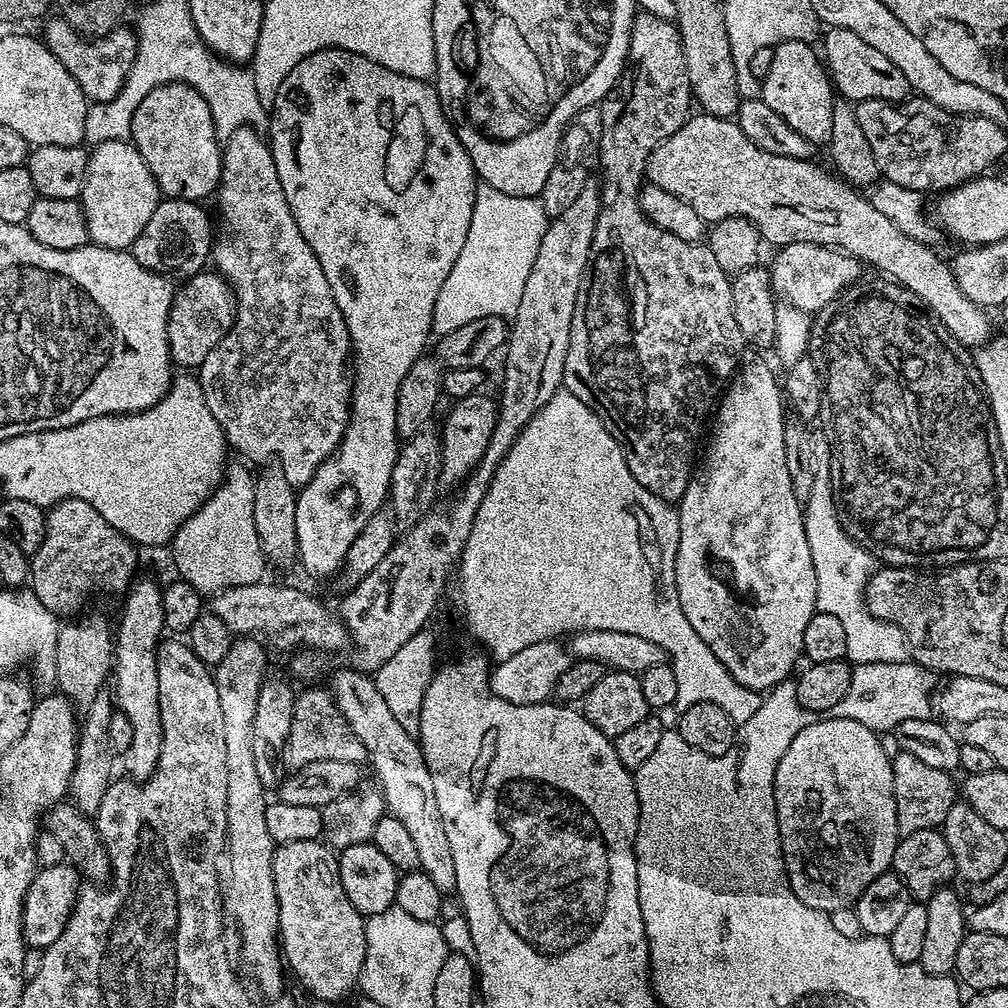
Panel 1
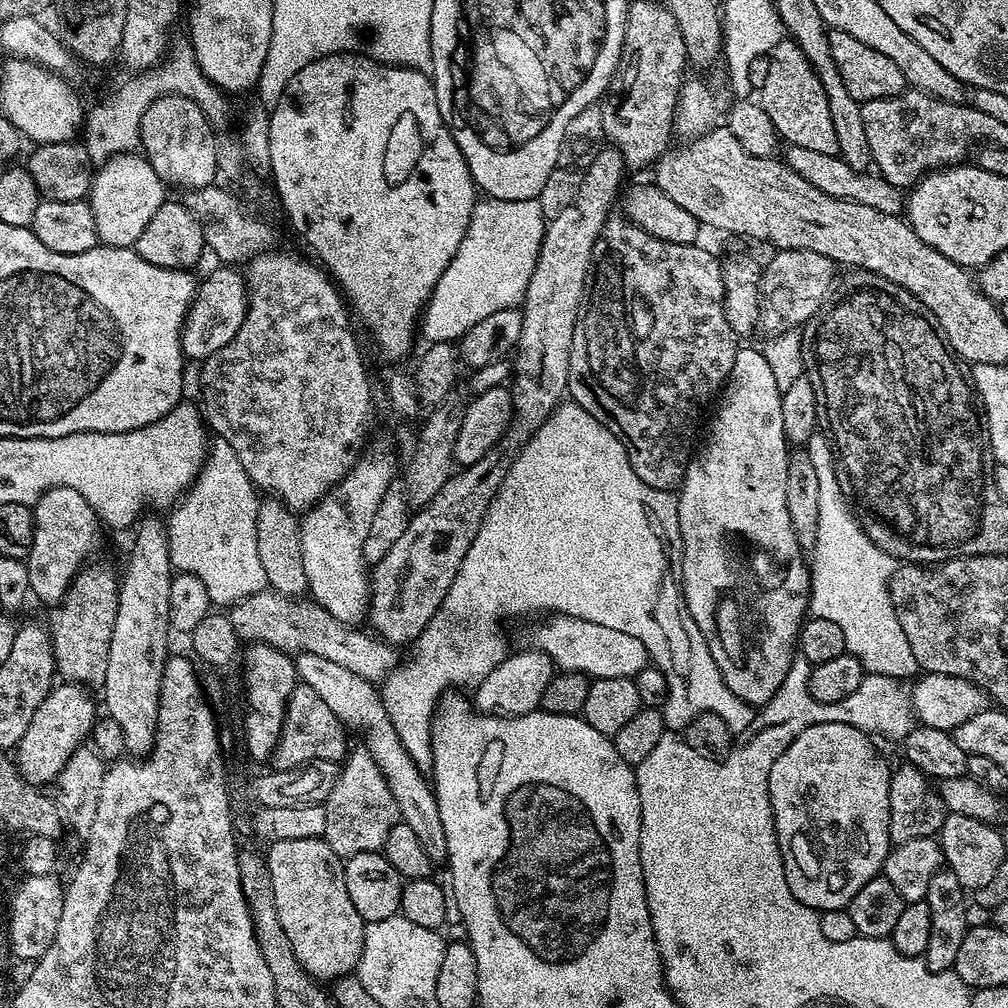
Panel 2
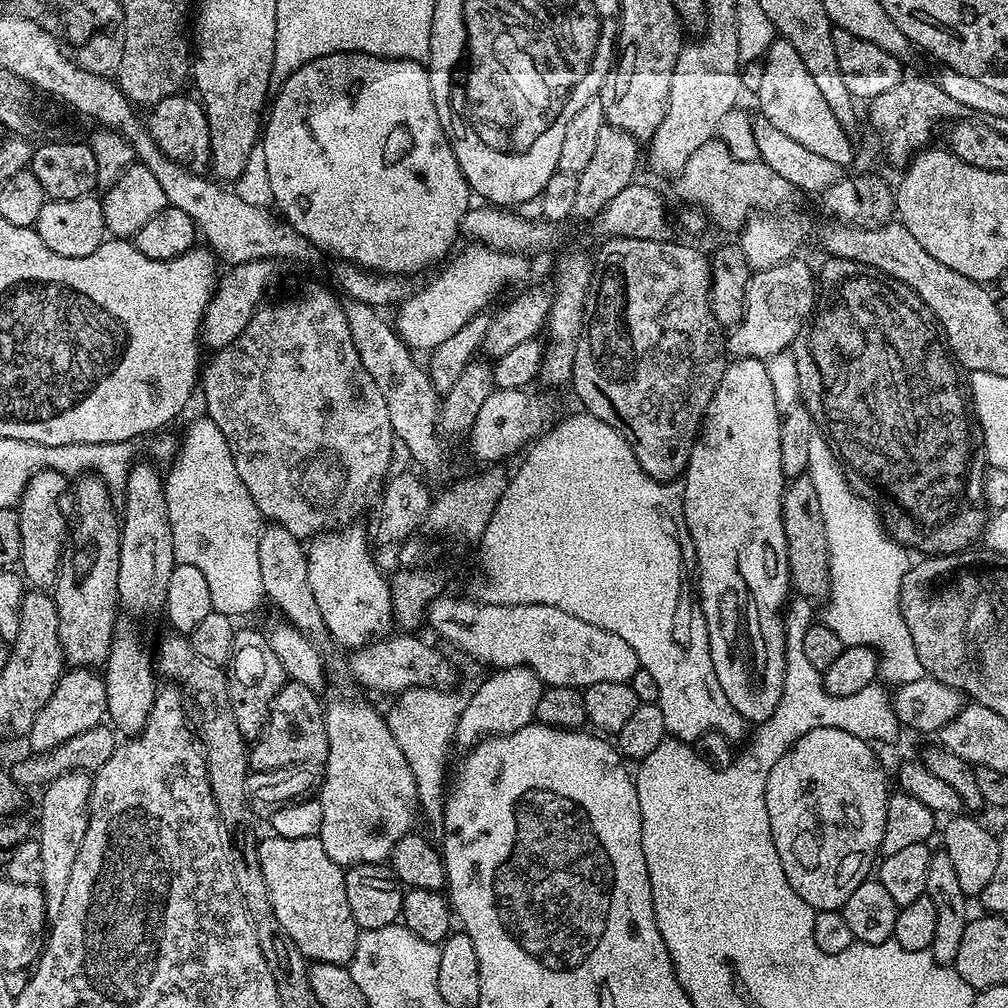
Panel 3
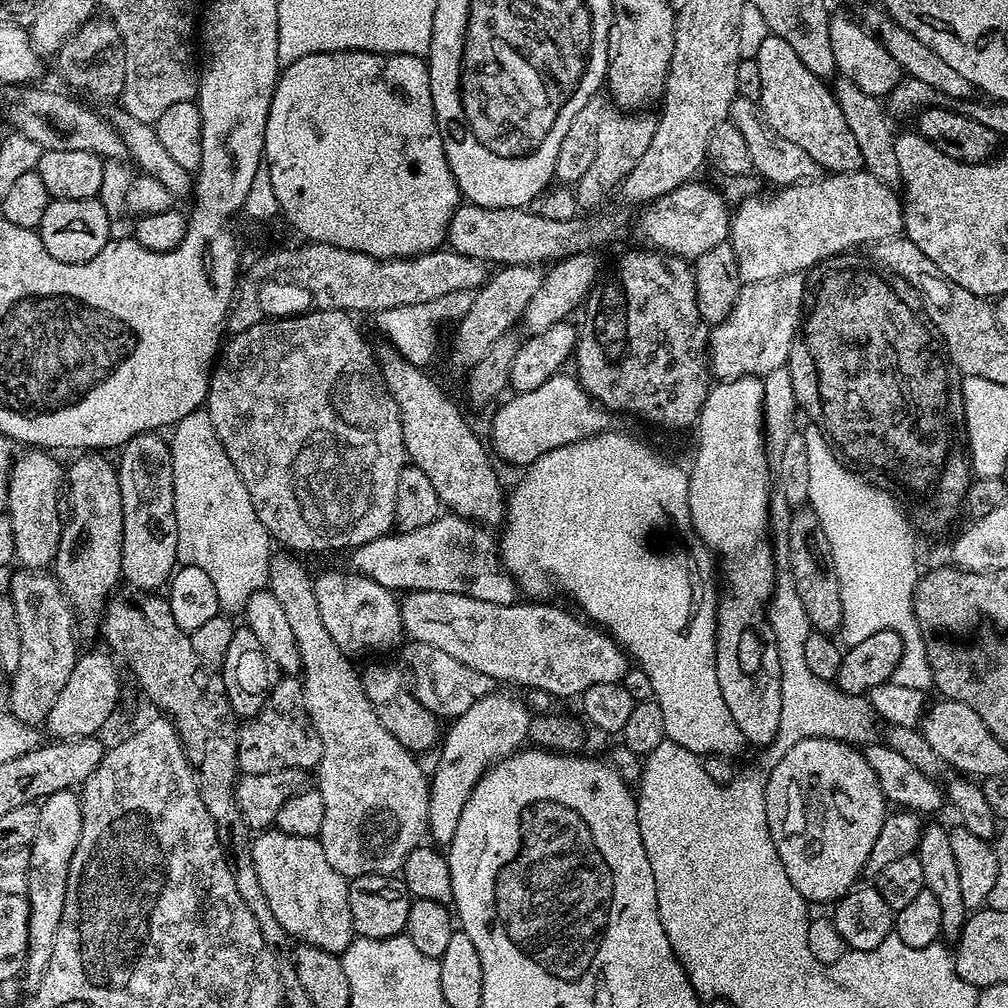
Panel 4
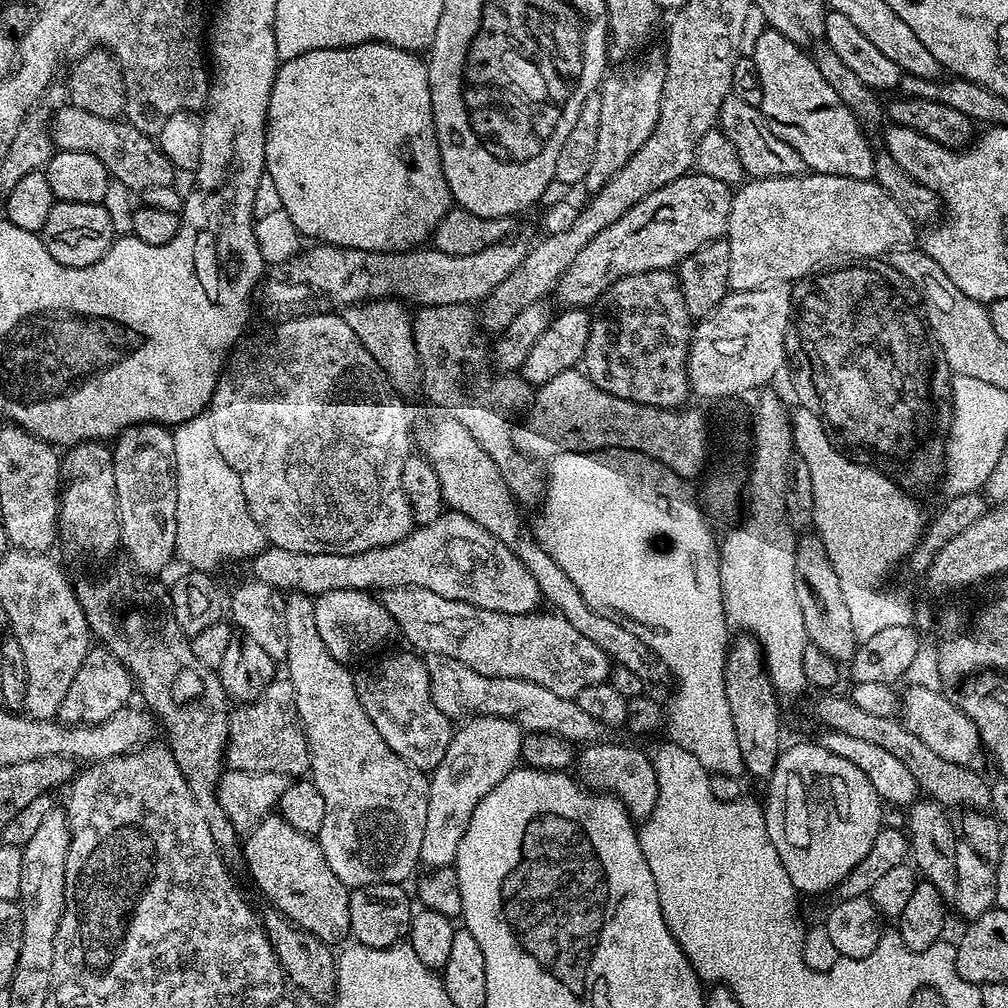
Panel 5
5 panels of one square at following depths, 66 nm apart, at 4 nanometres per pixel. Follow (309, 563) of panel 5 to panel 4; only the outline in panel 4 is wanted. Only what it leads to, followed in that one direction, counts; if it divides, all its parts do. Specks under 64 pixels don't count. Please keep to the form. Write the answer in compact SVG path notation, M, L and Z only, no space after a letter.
M441 514L436 517L434 522L430 522L426 526L418 526L418 530L410 530L402 532L399 530L393 531L387 536L379 536L370 542L366 542L362 546L351 549L353 573L370 578L374 582L378 582L378 586L390 588L393 590L415 590L418 592L453 592L454 594L462 594L470 598L478 598L482 602L494 602L495 604L515 604L518 600L518 585L508 571L504 569L504 561L500 558L500 550L497 541L494 539L493 533L489 529L470 520L464 520L461 516L455 514Z

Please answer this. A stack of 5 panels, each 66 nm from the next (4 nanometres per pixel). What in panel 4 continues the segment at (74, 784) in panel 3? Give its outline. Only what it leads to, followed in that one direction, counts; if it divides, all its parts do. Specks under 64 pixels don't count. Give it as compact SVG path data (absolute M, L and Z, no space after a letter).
M73 789L58 790L58 794L50 794L39 801L38 831L34 833L34 842L28 852L28 905L30 906L30 934L28 935L28 953L24 963L22 981L28 990L35 990L46 974L46 966L50 966L50 954L54 954L54 938L58 934L58 926L62 922L62 906L66 902L66 882L70 874L70 862L74 858L74 850L78 850L78 838L82 838L82 806L79 795Z

